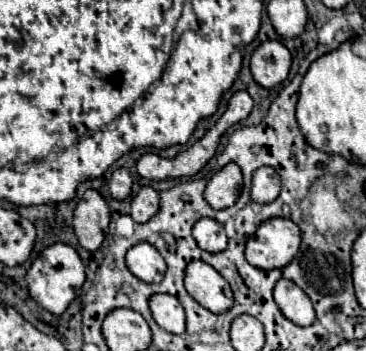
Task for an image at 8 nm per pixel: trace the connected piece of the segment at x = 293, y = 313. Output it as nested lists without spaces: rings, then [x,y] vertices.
[[[282,280],[276,284],[274,300],[282,310],[282,314],[298,326],[310,326],[316,318],[310,298],[302,292],[302,288],[298,288],[290,280]]]

